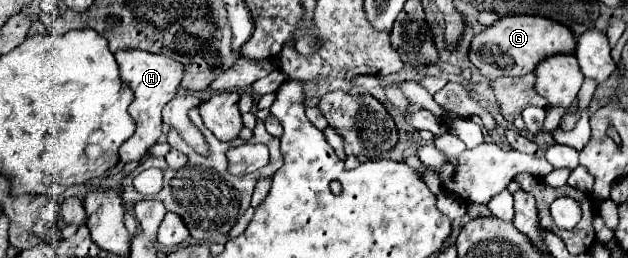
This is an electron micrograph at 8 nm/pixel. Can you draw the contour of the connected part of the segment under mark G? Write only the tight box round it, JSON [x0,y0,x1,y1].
[469,16,577,80]

